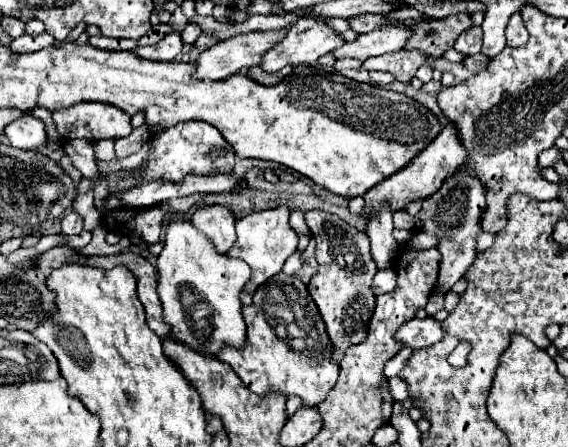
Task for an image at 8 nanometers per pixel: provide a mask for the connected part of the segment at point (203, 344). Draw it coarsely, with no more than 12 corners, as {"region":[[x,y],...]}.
{"region":[[171,220],[163,318],[191,350],[245,346],[243,260]]}

